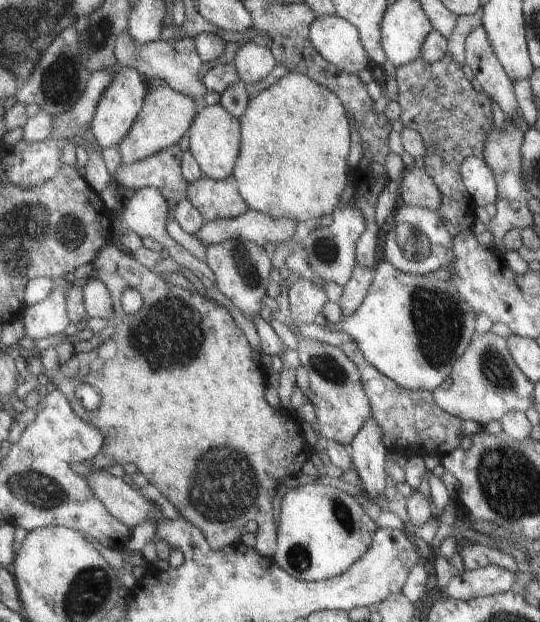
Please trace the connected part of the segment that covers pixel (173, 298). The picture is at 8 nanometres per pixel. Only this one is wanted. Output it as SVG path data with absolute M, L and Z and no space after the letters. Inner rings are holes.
M110 242L106 244L96 260L92 262L94 276L101 282L108 286L114 298L113 306L116 310L116 320L118 320L118 332L107 340L97 350L91 352L78 352L73 354L73 358L64 363L60 373L56 375L52 381L57 390L60 390L66 397L71 400L72 407L76 408L77 414L84 418L87 422L96 424L104 433L106 433L107 442L104 449L99 456L89 459L86 462L71 462L67 466L69 470L76 472L77 476L86 477L94 481L96 472L103 470L106 466L124 465L133 463L139 468L149 482L156 486L160 492L176 507L178 513L188 522L194 524L202 532L207 545L212 551L218 551L235 544L240 540L243 526L250 521L256 522L258 525L258 532L256 532L256 544L254 544L254 551L264 557L272 557L276 547L277 527L274 524L274 504L273 497L276 488L282 480L287 476L299 476L301 469L305 463L310 459L313 449L304 438L304 433L300 428L300 423L293 413L288 412L282 408L276 410L269 406L264 397L264 390L268 387L266 382L266 367L261 362L260 352L256 352L254 348L250 347L243 332L233 322L231 314L224 308L224 301L221 299L208 298L206 295L190 292L175 286L163 277L163 275L156 275L150 268L143 266L128 250L119 245L118 242ZM127 288L136 288L144 297L143 307L135 314L126 314L122 306L121 298L122 292ZM83 383L90 384L95 390L104 398L102 406L98 410L86 410L80 401L75 397L74 391Z

